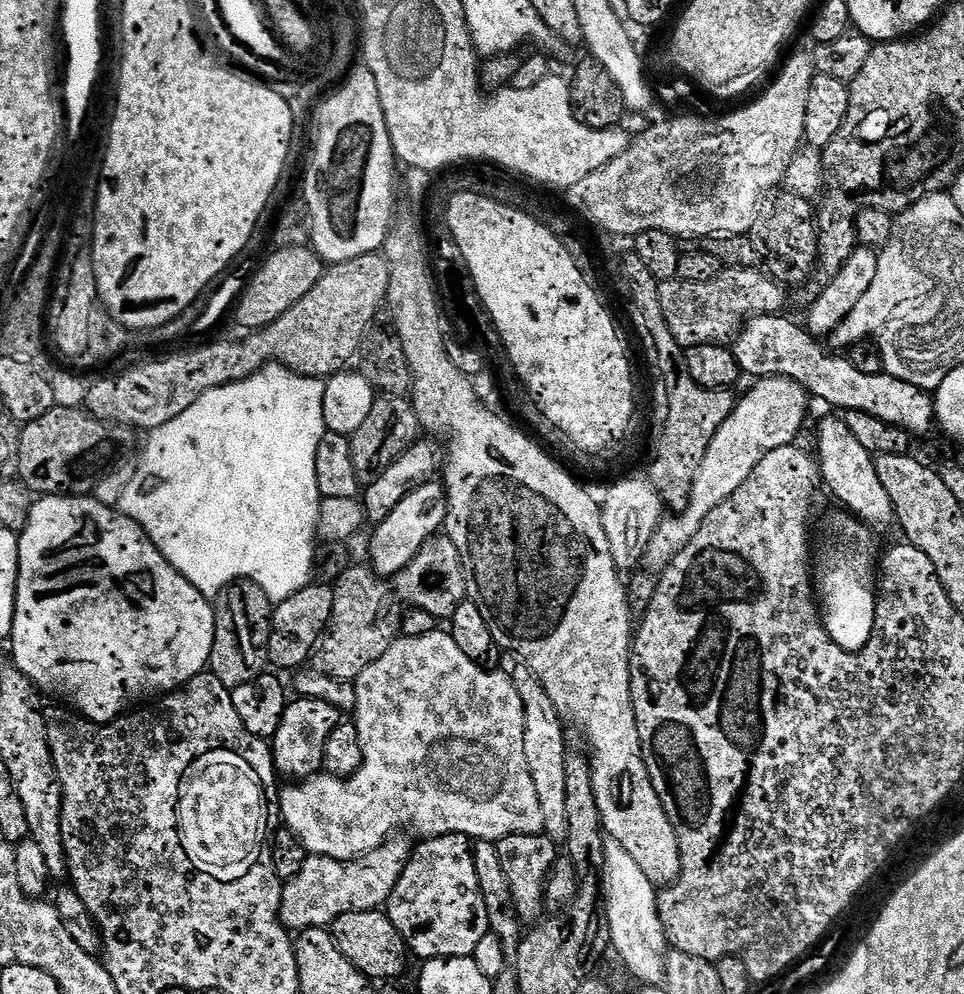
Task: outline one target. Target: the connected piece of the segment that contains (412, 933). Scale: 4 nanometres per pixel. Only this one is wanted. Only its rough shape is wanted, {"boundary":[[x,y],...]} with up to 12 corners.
{"boundary":[[473,841],[415,845],[386,915],[421,961],[489,935]]}

